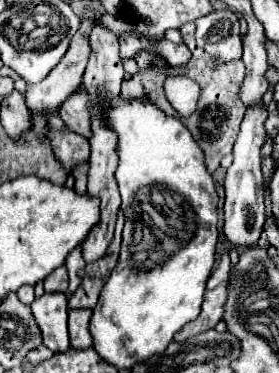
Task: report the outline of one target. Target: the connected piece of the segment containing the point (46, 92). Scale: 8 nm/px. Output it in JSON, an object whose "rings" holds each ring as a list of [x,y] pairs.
{"rings":[[[82,19],[80,29],[70,41],[68,51],[60,59],[60,63],[44,77],[44,81],[30,85],[28,89],[28,105],[30,109],[58,109],[58,105],[70,97],[82,85],[84,67],[92,53],[88,45],[88,29],[92,29],[92,19]]]}

